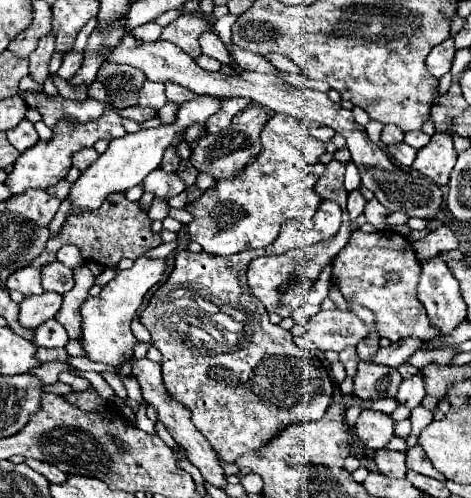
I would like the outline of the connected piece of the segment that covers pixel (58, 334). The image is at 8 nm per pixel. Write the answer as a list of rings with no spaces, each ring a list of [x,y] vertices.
[[[49,319],[35,329],[33,343],[37,347],[65,347],[67,339],[67,331],[55,319]]]

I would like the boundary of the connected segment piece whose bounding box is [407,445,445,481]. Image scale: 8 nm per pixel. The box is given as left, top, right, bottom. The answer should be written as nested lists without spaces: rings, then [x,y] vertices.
[[[415,445],[407,451],[407,467],[421,473],[421,475],[427,475],[427,477],[435,477],[435,479],[445,479],[433,465],[431,461],[427,461],[427,455],[423,453],[423,447],[421,445]]]

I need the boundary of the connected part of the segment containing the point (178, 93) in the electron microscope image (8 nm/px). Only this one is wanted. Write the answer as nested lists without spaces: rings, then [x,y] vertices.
[[[165,85],[167,87],[167,97],[169,97],[169,101],[173,101],[173,103],[177,103],[177,105],[181,105],[183,101],[187,101],[189,97],[195,97],[193,93],[189,93],[189,89],[181,89],[179,85]]]

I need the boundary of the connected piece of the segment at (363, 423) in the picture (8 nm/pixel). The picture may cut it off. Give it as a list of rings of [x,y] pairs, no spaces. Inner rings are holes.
[[[363,409],[359,419],[357,419],[355,433],[359,435],[359,439],[365,447],[381,449],[393,437],[393,421],[387,413],[373,411],[373,409]]]

